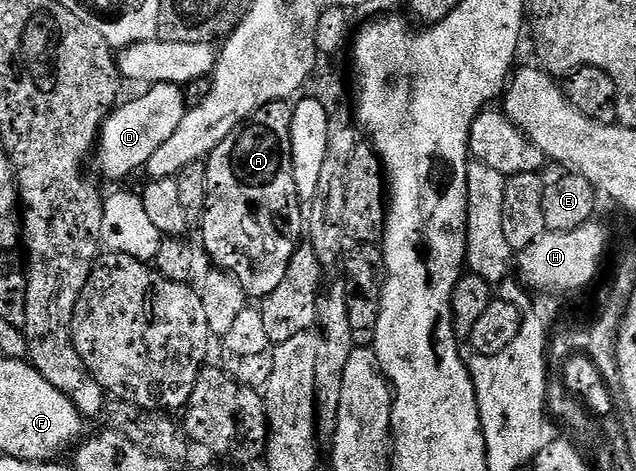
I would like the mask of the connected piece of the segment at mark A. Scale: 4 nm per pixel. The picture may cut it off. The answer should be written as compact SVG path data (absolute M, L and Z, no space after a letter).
M287 100L266 103L266 107L254 111L254 115L250 115L234 132L230 135L226 135L226 139L222 139L222 143L218 143L218 147L214 147L214 151L208 154L206 158L208 202L206 205L206 216L202 221L202 226L204 225L204 249L208 252L209 259L212 260L211 264L225 273L231 273L232 276L239 281L244 292L252 299L268 297L274 291L274 287L278 287L278 283L282 283L282 279L286 279L286 267L290 267L292 256L296 254L296 250L302 241L302 234L306 229L306 213L302 208L300 196L296 194L294 175L292 174L292 144L290 143L291 122L292 105L289 104Z

